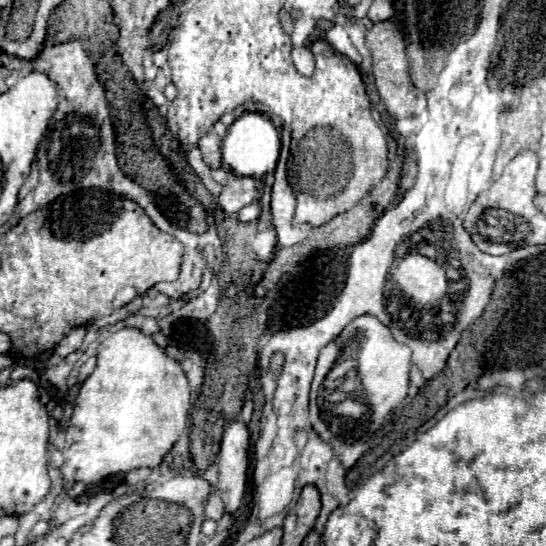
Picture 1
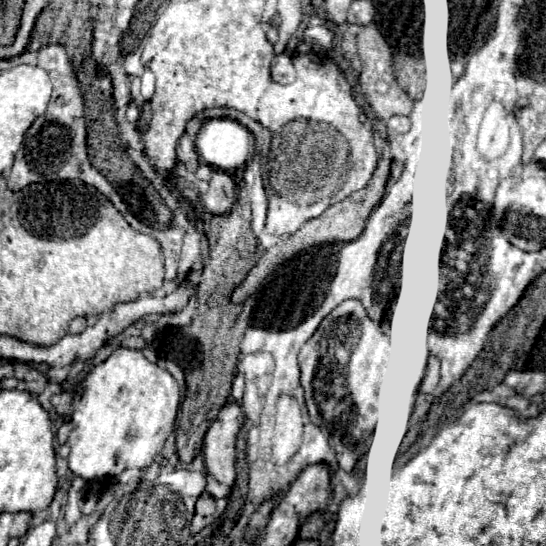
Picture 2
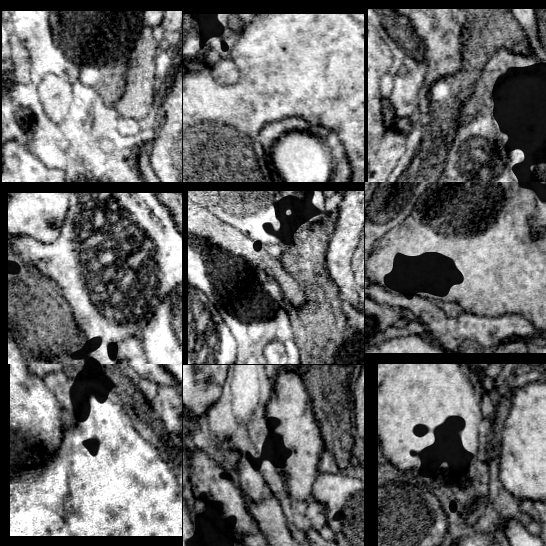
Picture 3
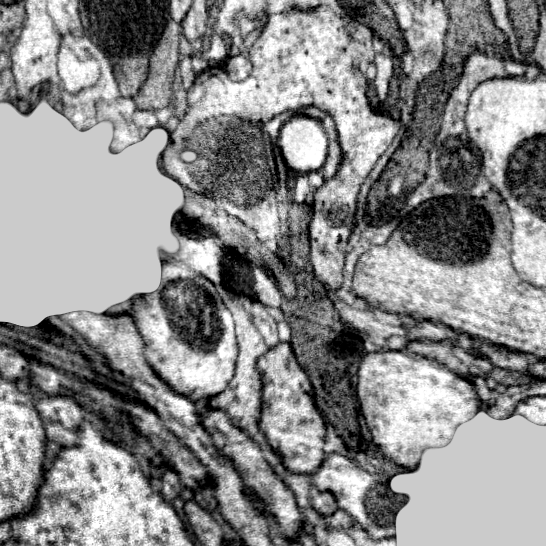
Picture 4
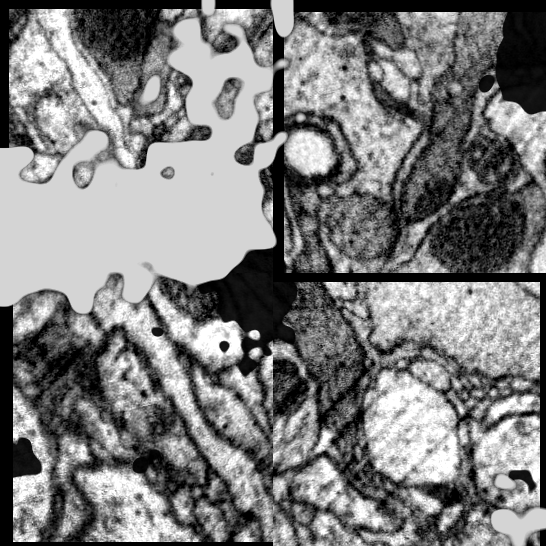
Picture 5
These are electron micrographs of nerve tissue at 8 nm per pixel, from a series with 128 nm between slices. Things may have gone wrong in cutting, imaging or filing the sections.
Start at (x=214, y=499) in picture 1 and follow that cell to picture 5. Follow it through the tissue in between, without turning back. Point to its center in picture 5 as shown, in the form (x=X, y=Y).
(x=305, y=514)

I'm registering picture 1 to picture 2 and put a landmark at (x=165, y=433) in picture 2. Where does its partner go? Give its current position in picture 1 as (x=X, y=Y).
(x=177, y=433)

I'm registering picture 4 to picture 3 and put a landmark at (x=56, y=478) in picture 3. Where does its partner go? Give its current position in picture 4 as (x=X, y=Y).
(x=34, y=486)

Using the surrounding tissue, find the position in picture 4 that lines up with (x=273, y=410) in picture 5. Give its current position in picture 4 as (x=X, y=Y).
(x=274, y=400)

